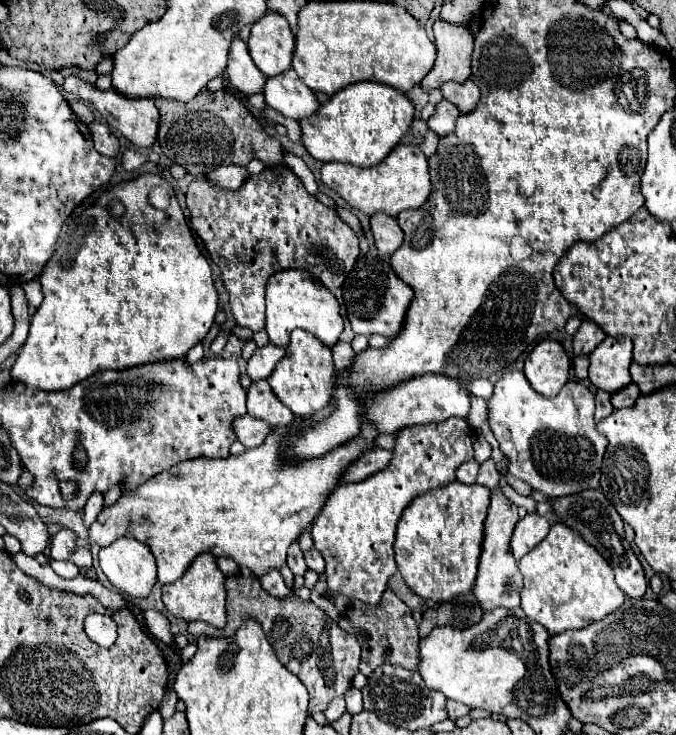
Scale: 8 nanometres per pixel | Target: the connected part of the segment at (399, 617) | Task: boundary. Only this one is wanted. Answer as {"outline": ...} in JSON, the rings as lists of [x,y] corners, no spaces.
{"outline":[[[317,581],[315,589],[311,591],[311,601],[319,609],[323,609],[343,631],[357,637],[357,641],[361,643],[359,671],[363,675],[371,675],[383,663],[401,665],[411,671],[419,669],[419,629],[417,629],[417,623],[411,617],[411,609],[391,589],[387,589],[383,593],[383,601],[377,607],[373,607],[373,605],[363,605],[361,601],[349,599],[339,593],[331,593],[327,589],[325,581]]]}

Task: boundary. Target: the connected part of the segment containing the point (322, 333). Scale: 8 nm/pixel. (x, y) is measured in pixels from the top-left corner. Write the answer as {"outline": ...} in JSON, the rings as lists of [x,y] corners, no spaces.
{"outline":[[[283,271],[275,273],[267,283],[267,323],[265,331],[269,335],[269,343],[277,347],[287,347],[293,329],[305,329],[313,333],[323,345],[333,347],[339,341],[343,331],[343,317],[339,313],[339,303],[331,291],[327,291],[319,281],[311,277],[307,271]]]}

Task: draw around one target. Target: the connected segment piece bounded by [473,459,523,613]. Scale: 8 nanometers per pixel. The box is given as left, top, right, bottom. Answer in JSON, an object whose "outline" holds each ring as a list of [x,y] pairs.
{"outline":[[[493,459],[485,461],[479,469],[477,483],[485,485],[491,489],[491,507],[489,515],[485,519],[485,531],[483,531],[483,549],[481,549],[481,559],[479,559],[479,573],[477,581],[473,587],[473,595],[477,597],[483,613],[493,611],[495,607],[505,607],[505,609],[515,609],[521,605],[521,587],[523,587],[523,575],[517,567],[517,561],[513,557],[513,551],[509,547],[511,533],[519,521],[517,515],[517,505],[513,505],[499,489],[499,473],[495,469]]]}

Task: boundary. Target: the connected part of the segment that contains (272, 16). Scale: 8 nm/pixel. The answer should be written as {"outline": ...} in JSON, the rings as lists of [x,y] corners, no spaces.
{"outline":[[[269,11],[251,27],[247,47],[259,71],[265,77],[275,77],[291,67],[295,37],[285,17]]]}

